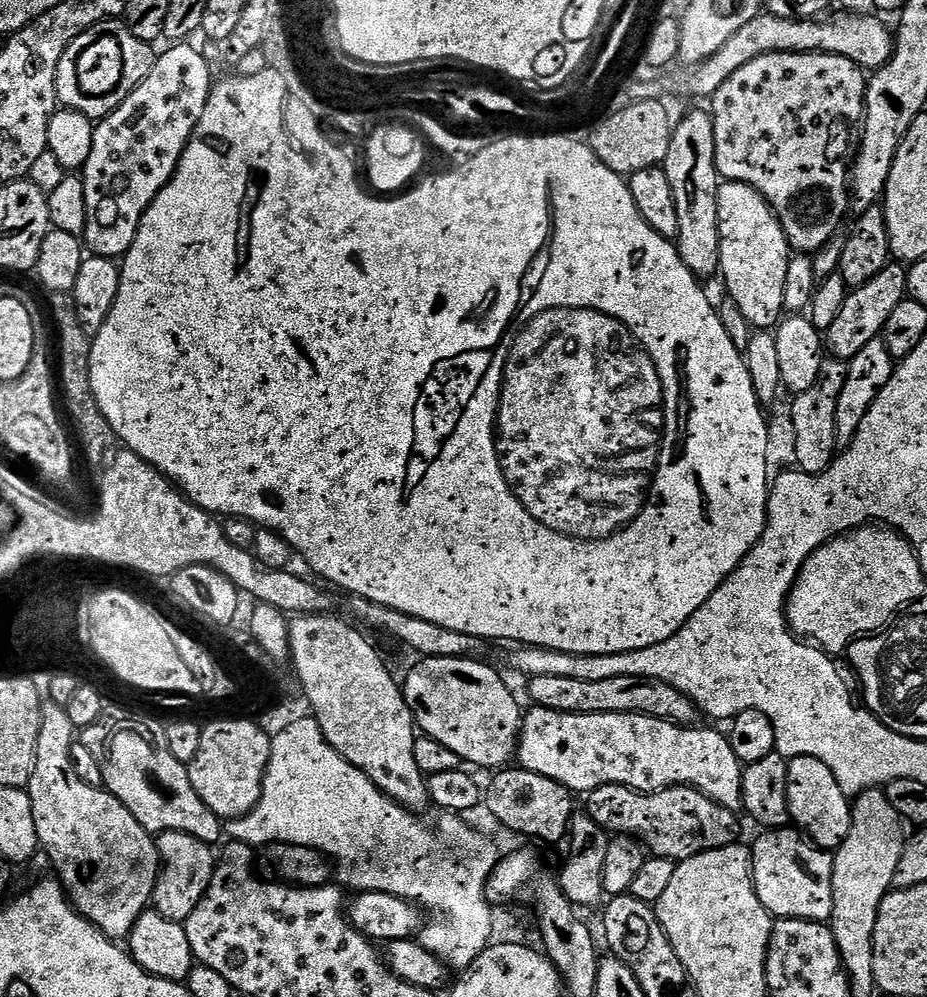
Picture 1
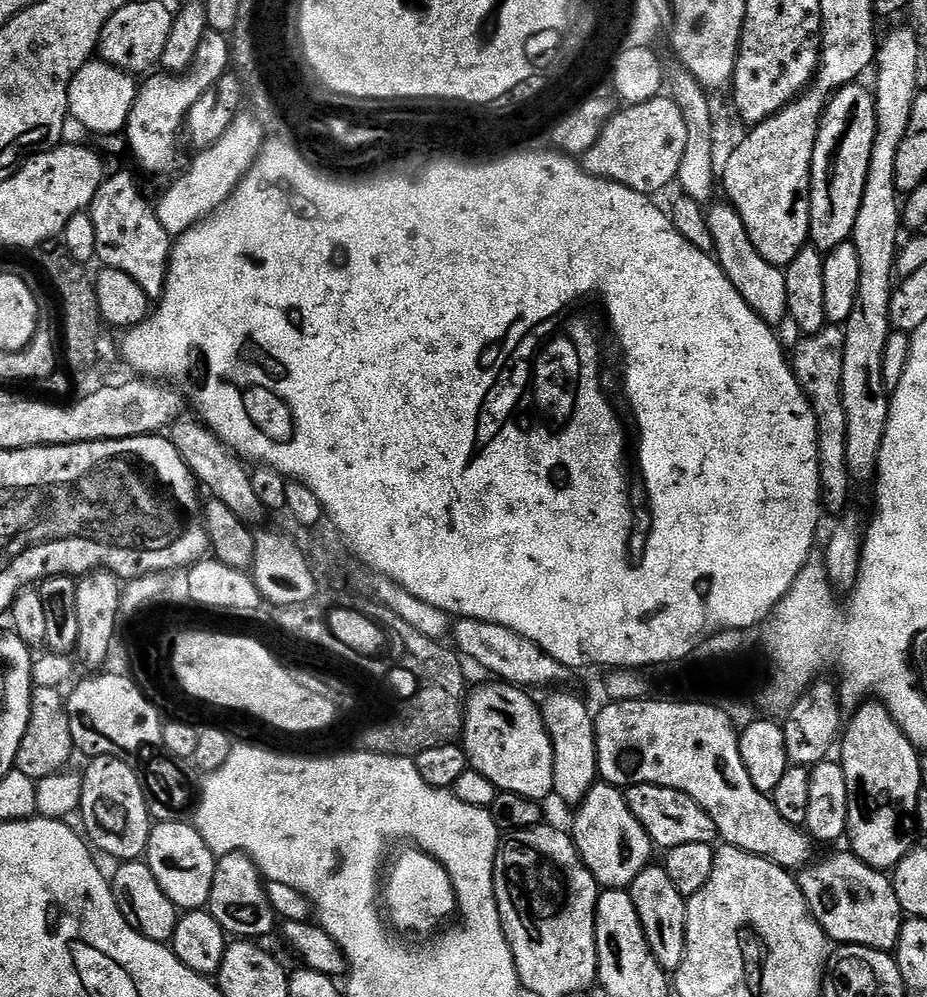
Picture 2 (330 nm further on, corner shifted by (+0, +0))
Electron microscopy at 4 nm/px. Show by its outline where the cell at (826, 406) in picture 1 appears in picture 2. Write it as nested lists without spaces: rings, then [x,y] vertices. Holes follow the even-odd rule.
[[[826,326],[820,332],[814,332],[803,337],[804,341],[796,348],[796,353],[791,353],[790,363],[792,373],[800,383],[800,389],[806,393],[812,409],[816,415],[818,426],[818,454],[820,455],[820,491],[822,504],[835,514],[845,511],[848,504],[848,491],[854,487],[853,481],[848,475],[848,463],[846,462],[846,410],[842,402],[842,358],[844,357],[844,329],[840,326]]]

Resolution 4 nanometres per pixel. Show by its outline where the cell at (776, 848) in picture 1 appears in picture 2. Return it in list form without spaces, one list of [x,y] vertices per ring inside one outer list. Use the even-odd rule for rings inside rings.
[[[851,854],[832,856],[821,864],[815,864],[799,873],[798,883],[809,912],[820,923],[820,929],[829,941],[840,946],[861,944],[891,953],[900,943],[902,923],[898,894],[894,894],[891,879],[881,869],[871,868]]]

